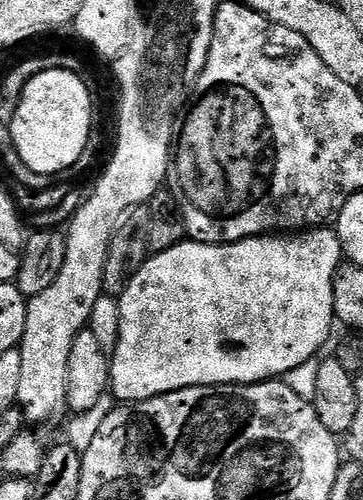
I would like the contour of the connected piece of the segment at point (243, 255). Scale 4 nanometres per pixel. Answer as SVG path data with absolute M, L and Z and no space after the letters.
M319 226L309 230L299 230L293 234L271 234L269 236L254 236L250 240L241 240L235 244L196 244L193 242L183 242L172 246L163 252L153 253L148 259L142 263L140 270L136 274L136 278L132 278L132 282L128 286L128 290L124 290L124 294L118 300L120 306L120 342L116 346L116 350L112 354L110 362L110 392L115 401L118 402L137 402L147 400L148 398L156 398L163 396L169 392L175 392L181 388L195 388L196 386L204 386L205 384L258 384L262 380L273 380L275 378L285 377L287 372L296 370L296 366L300 366L300 362L308 362L315 359L319 355L318 351L326 344L326 339L330 336L330 331L336 328L334 319L334 295L332 294L332 286L334 285L334 275L338 269L338 265L343 263L344 257L342 247L340 246L340 238L337 231L330 226Z

